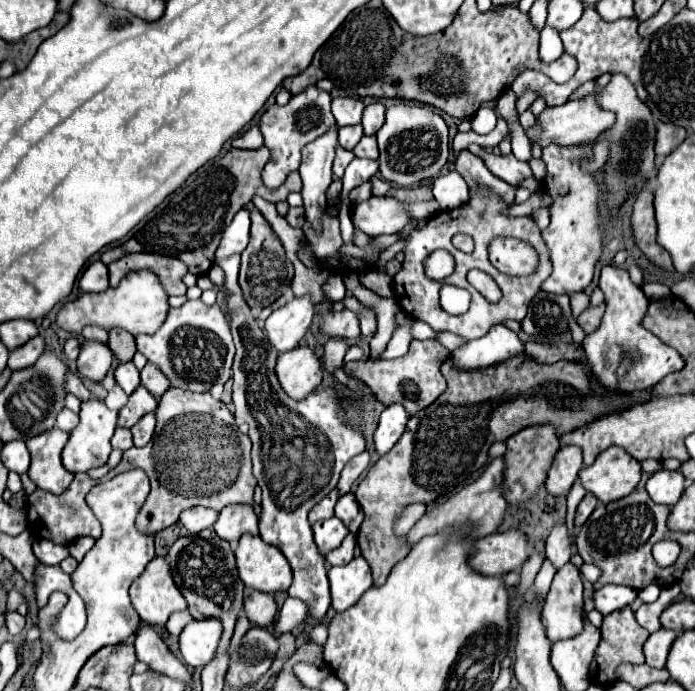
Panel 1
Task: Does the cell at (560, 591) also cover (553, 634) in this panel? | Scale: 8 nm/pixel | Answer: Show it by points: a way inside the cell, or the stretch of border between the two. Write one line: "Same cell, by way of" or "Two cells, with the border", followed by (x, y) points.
Same cell, by way of (554, 612)

